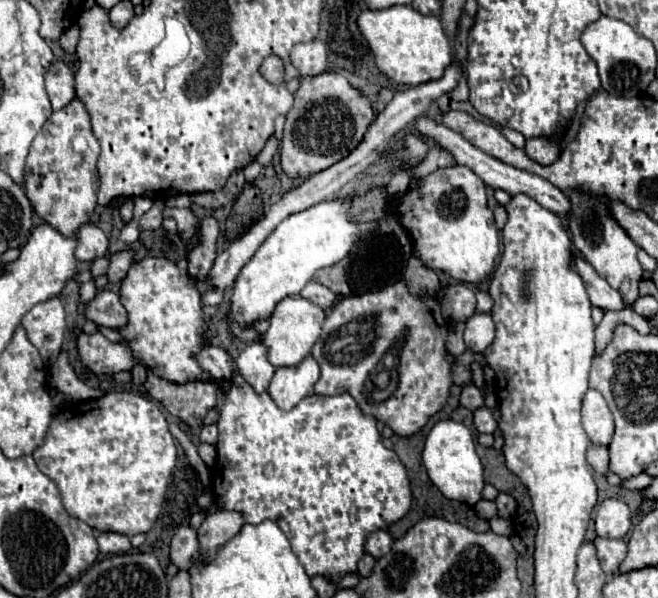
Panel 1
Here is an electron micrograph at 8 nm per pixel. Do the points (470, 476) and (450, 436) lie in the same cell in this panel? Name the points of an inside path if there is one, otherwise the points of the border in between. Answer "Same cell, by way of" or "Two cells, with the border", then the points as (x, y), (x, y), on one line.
Same cell, by way of (447, 458)

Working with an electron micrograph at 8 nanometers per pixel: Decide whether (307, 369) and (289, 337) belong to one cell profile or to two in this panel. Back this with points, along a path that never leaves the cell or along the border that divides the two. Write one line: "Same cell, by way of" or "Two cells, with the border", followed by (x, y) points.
Two cells, with the border (277, 369), (283, 367), (297, 366), (298, 364), (300, 364), (300, 362), (302, 362), (302, 360), (305, 360), (309, 355), (311, 355)

